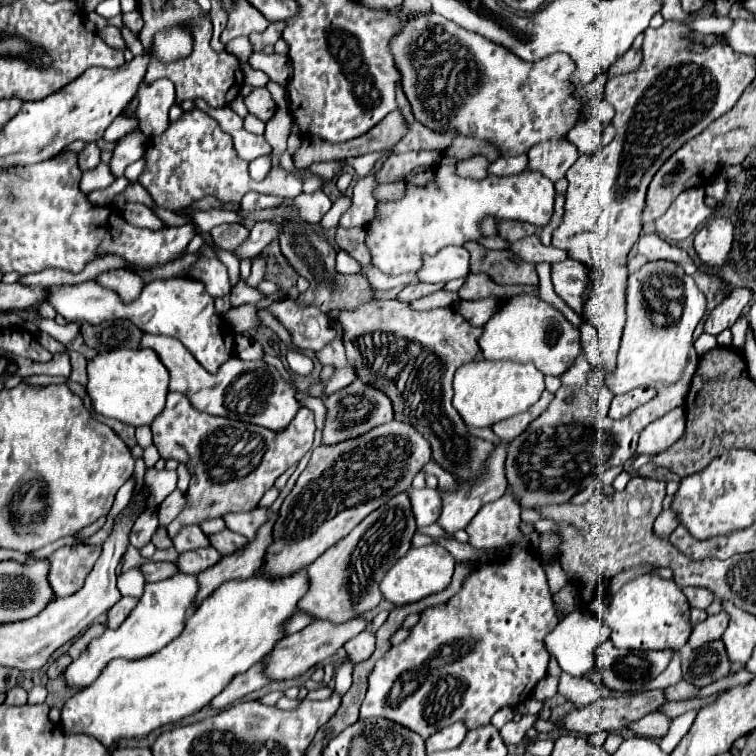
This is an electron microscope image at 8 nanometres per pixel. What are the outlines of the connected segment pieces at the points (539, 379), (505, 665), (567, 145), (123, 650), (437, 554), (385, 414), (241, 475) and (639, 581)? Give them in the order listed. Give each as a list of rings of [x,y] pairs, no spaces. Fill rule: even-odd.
[[[487,359],[471,361],[455,371],[453,405],[469,427],[491,427],[501,419],[523,413],[533,403],[537,403],[537,399],[545,389],[543,377],[545,375],[537,371],[535,365],[529,363],[523,365],[513,361],[487,361]]]
[[[505,493],[473,517],[473,523],[467,525],[467,543],[479,549],[483,557],[465,561],[471,565],[471,571],[467,573],[461,591],[447,603],[421,611],[417,625],[409,629],[409,637],[399,647],[391,647],[375,663],[361,705],[361,719],[385,717],[427,739],[455,721],[465,721],[467,729],[481,727],[489,723],[493,713],[501,707],[517,707],[525,699],[531,699],[535,685],[547,675],[549,653],[545,649],[545,637],[555,629],[557,617],[545,569],[541,567],[539,557],[523,545],[519,513],[521,507],[517,507],[517,501]],[[493,551],[501,551],[503,557],[499,561],[489,559],[487,555]]]
[[[567,137],[533,145],[527,155],[529,155],[529,167],[541,171],[551,181],[561,179],[573,165],[573,161],[577,161],[579,157],[577,147]]]
[[[185,573],[175,575],[173,579],[147,583],[141,601],[131,611],[131,615],[121,623],[121,627],[107,629],[101,637],[93,639],[87,645],[87,649],[81,653],[81,657],[75,659],[65,669],[65,673],[63,673],[65,685],[83,689],[83,687],[91,685],[99,677],[101,669],[111,659],[117,659],[117,657],[123,657],[123,659],[143,659],[143,657],[153,655],[161,647],[165,647],[165,643],[169,643],[169,639],[175,639],[181,633],[185,615],[189,615],[189,611],[195,609],[195,605],[193,605],[195,593],[197,593],[197,577],[185,575]]]
[[[427,545],[427,547],[419,547],[419,549],[411,547],[407,551],[407,555],[403,555],[399,559],[399,563],[387,571],[387,575],[383,577],[379,587],[381,587],[383,599],[387,599],[389,603],[399,607],[399,605],[419,601],[437,591],[443,591],[451,583],[453,569],[455,569],[455,559],[447,549],[443,549],[439,545]]]
[[[355,379],[351,385],[331,393],[325,401],[327,405],[327,421],[325,421],[325,429],[323,429],[323,443],[341,443],[345,439],[363,435],[365,431],[389,423],[393,419],[393,409],[391,403],[385,395],[381,395],[381,391],[373,391],[373,387],[365,387],[365,383],[361,383],[359,379]]]
[[[169,393],[161,415],[151,423],[153,443],[163,459],[177,459],[189,465],[191,483],[187,489],[189,507],[167,527],[173,539],[177,531],[189,525],[201,525],[207,519],[227,513],[253,511],[263,493],[273,487],[275,479],[311,449],[315,437],[313,411],[301,407],[295,419],[283,431],[271,431],[243,421],[213,417],[197,411],[181,393]]]
[[[641,575],[629,583],[625,583],[611,599],[607,615],[601,621],[611,627],[611,641],[621,649],[681,649],[693,631],[693,623],[689,619],[691,607],[683,591],[667,579],[655,575]]]

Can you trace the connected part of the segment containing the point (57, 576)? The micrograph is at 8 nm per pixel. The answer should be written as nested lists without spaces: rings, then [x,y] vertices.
[[[65,545],[53,555],[45,557],[49,563],[49,585],[55,597],[67,597],[79,591],[85,583],[85,577],[93,569],[97,555],[101,553],[99,545]]]

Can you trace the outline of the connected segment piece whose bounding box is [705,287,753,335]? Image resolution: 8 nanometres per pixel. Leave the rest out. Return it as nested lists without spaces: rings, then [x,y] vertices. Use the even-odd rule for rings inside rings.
[[[733,287],[721,305],[713,309],[713,313],[705,321],[705,331],[711,335],[719,335],[723,329],[729,329],[739,317],[743,307],[751,301],[753,291],[747,287]]]

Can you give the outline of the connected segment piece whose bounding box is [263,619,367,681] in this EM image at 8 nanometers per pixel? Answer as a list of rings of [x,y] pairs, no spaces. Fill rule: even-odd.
[[[353,619],[353,621],[343,623],[343,625],[335,625],[329,621],[313,621],[305,629],[283,637],[277,643],[277,647],[273,647],[273,651],[269,655],[265,655],[265,659],[263,659],[265,675],[269,681],[283,681],[283,679],[301,677],[307,669],[311,669],[317,663],[333,657],[339,647],[343,647],[349,639],[359,635],[359,631],[363,631],[363,629],[367,629],[367,623],[363,619]]]

